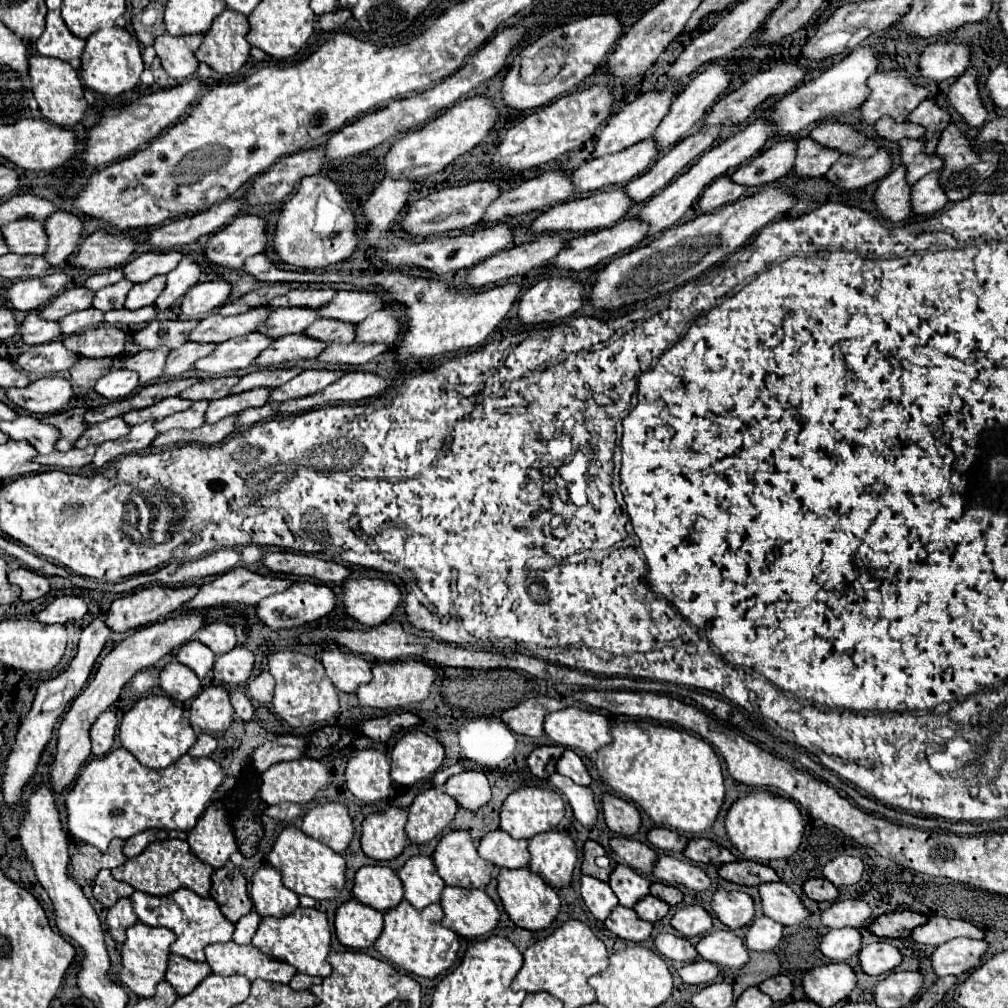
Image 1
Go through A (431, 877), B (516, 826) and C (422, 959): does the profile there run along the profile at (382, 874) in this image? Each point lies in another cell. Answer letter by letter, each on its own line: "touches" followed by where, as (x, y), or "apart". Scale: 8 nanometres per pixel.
A: touches (401, 883)
B: apart
C: touches (393, 906)

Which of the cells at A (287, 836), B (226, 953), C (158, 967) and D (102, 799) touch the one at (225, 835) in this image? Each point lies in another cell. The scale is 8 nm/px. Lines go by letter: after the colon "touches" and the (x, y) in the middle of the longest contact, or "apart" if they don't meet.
A: apart
B: apart
C: apart
D: touches (200, 815)

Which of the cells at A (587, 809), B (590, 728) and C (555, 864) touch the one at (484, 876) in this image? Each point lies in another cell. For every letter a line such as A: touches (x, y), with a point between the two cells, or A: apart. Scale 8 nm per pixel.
A: apart
B: apart
C: apart

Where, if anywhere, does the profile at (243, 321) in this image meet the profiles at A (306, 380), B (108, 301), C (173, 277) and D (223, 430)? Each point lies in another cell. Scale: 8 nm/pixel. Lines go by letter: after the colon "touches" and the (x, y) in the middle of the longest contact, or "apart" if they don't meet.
A: apart
B: apart
C: apart
D: apart

